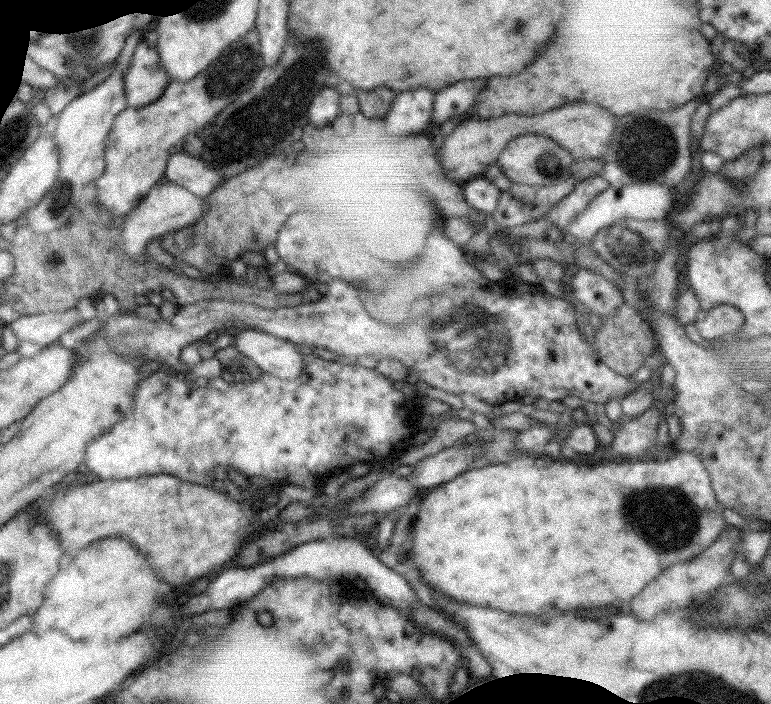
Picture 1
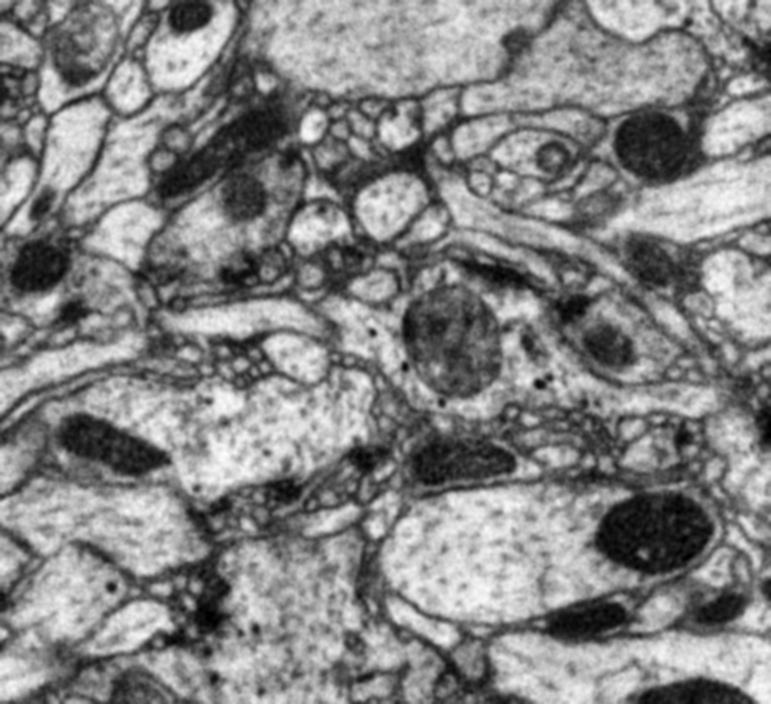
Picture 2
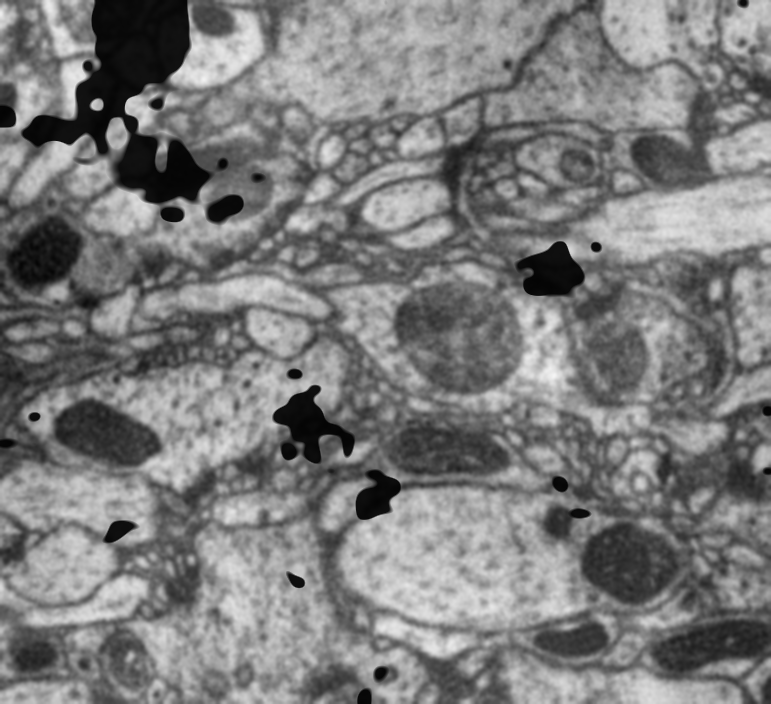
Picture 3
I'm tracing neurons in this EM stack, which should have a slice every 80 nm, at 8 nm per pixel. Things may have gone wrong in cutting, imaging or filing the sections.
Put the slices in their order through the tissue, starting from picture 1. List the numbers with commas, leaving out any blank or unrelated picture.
1, 2, 3

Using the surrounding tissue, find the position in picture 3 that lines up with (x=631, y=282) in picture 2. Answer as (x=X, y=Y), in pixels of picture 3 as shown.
(x=658, y=288)

